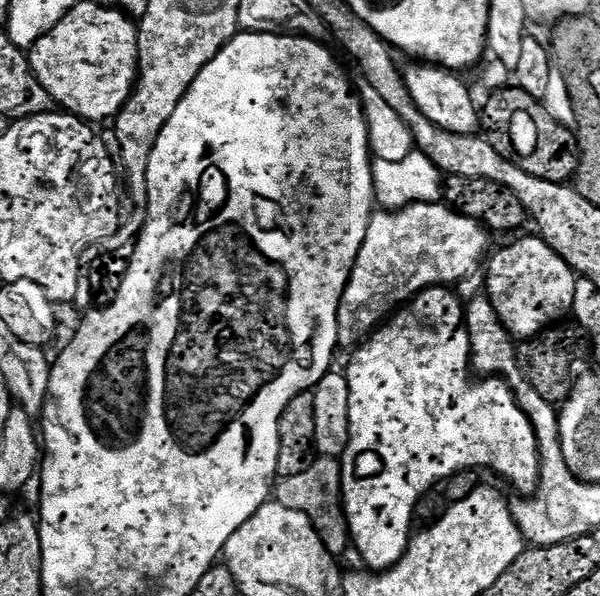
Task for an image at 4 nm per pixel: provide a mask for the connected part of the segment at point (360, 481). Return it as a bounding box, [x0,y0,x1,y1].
[342,286,540,572]

